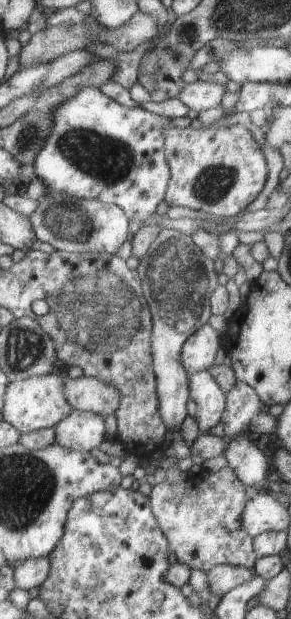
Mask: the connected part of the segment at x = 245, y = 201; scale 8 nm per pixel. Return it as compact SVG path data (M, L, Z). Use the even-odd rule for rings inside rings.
M230 119L228 125L218 123L218 127L194 129L194 127L168 130L167 159L171 167L171 183L165 201L170 207L187 207L194 211L203 211L216 217L235 217L252 205L268 181L268 163L253 135L254 131L247 124L241 125L237 119Z

